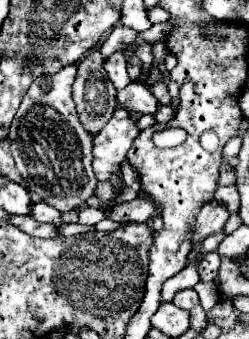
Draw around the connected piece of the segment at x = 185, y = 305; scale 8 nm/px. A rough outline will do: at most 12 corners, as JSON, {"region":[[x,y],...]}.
{"region":[[181,290],[173,304],[191,310],[199,304],[195,290]]}

